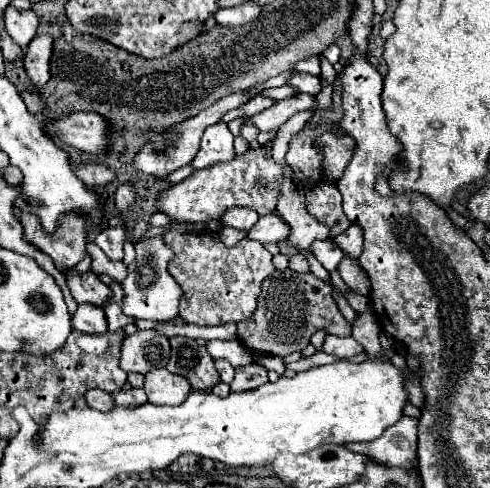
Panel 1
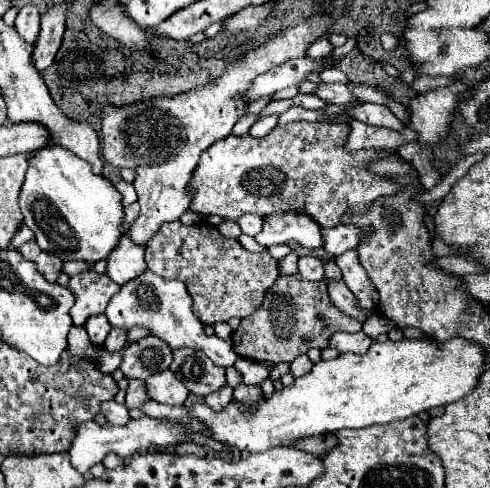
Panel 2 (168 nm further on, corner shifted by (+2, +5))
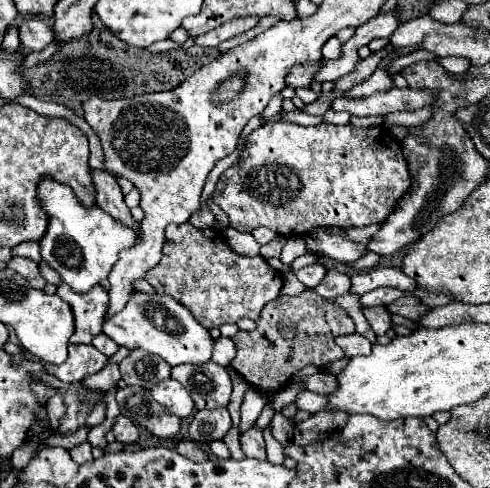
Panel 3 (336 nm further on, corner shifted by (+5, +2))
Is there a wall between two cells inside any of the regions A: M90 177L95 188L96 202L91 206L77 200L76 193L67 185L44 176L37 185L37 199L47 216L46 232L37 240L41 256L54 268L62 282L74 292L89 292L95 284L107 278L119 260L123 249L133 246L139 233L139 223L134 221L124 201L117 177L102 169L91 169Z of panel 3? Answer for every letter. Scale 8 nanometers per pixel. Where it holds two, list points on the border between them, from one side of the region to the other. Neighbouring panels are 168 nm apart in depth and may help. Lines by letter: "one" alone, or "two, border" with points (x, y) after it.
A: two, border (95, 203), (114, 218), (129, 226), (136, 233)

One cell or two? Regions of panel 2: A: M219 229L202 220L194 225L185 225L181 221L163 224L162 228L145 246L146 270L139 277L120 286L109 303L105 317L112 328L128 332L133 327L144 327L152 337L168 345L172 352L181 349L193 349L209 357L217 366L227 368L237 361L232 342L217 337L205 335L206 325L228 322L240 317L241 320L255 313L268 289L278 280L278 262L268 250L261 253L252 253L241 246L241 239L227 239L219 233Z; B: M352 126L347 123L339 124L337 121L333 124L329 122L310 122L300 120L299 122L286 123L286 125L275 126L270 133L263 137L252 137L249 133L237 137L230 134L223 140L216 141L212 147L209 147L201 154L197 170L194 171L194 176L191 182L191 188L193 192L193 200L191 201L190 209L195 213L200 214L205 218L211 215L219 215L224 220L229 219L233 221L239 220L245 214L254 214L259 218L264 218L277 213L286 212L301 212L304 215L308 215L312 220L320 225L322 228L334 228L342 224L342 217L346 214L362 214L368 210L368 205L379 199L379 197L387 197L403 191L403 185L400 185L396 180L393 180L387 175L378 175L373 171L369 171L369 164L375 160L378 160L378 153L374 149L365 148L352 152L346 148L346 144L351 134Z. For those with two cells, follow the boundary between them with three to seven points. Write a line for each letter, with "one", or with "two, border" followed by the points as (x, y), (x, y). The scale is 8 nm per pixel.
A: two, border (146, 269), (167, 279), (178, 279), (192, 298), (194, 314), (205, 326)
B: one

